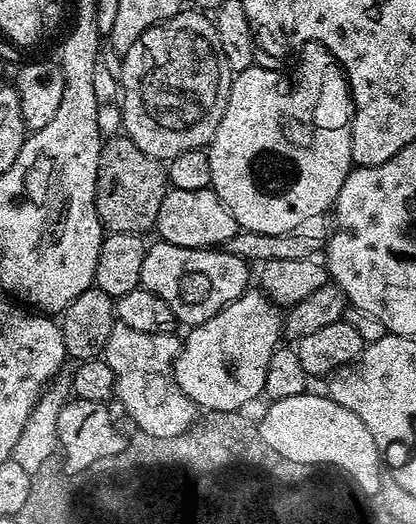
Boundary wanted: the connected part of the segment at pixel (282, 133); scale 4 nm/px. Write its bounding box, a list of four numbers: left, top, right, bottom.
[208,42,354,234]

